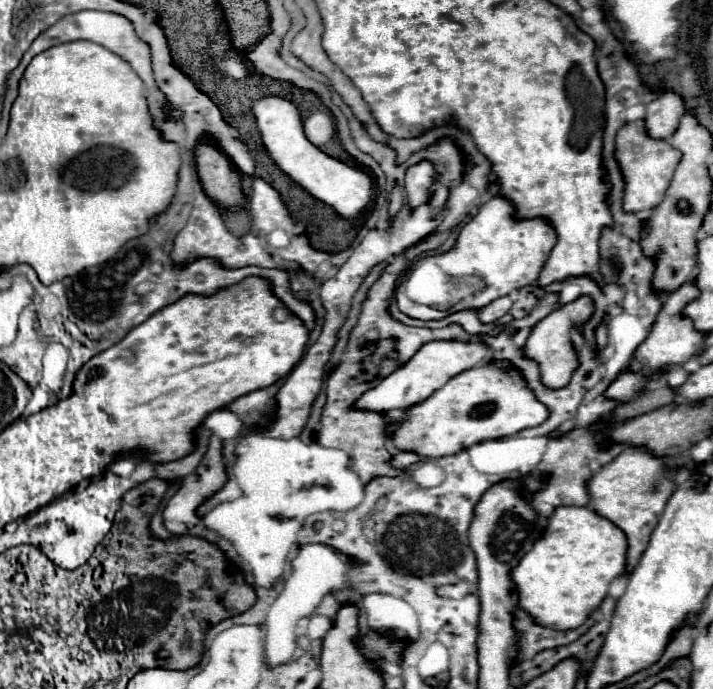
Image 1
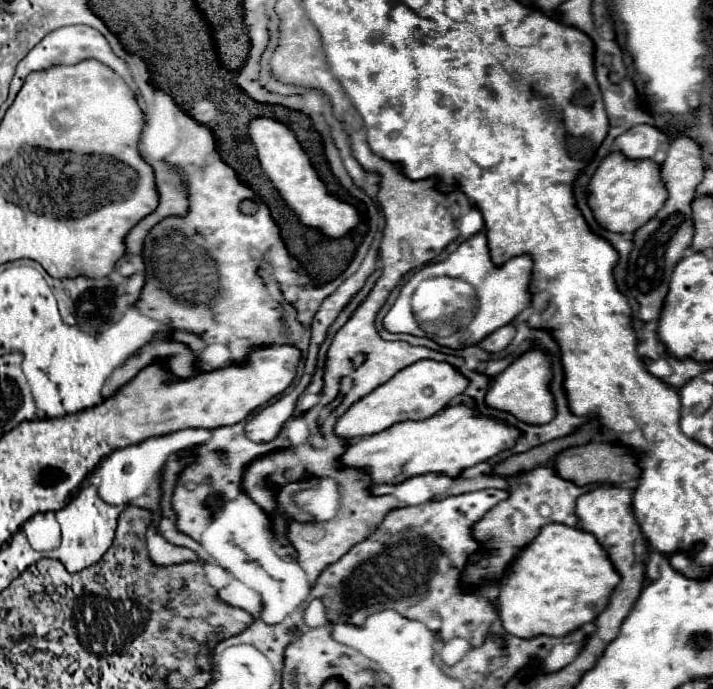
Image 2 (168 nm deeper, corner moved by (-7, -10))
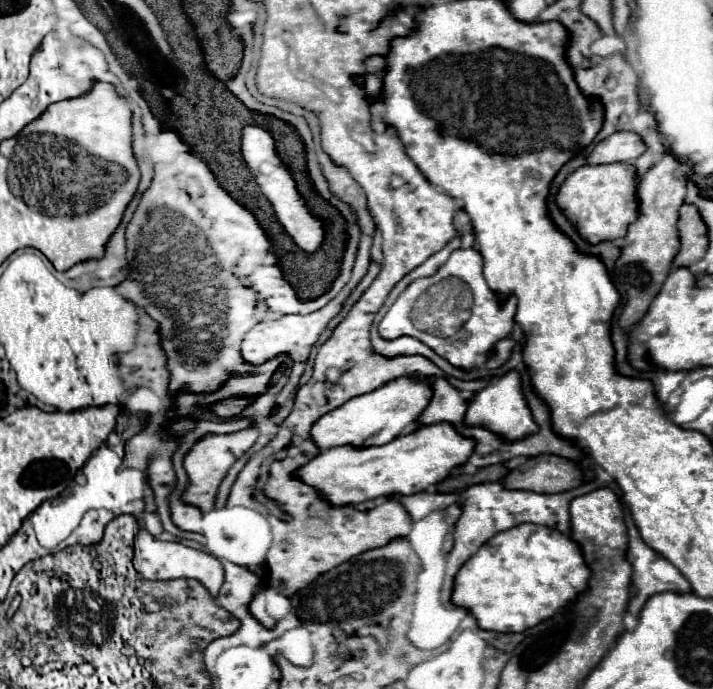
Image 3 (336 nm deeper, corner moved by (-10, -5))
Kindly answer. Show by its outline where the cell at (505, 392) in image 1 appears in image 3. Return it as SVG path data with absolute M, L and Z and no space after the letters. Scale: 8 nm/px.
M450 422L422 424L416 430L394 438L384 446L334 446L320 452L302 466L296 476L314 486L334 506L358 504L384 494L416 494L430 490L450 476L452 470L464 466L472 456L472 438L464 438Z

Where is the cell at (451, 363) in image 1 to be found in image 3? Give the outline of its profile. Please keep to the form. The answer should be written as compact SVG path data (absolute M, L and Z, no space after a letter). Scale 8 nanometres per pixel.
M424 376L394 378L392 382L386 382L384 386L368 394L356 396L346 404L342 404L340 408L324 414L310 430L312 442L320 450L328 450L332 446L344 446L344 444L354 444L360 448L386 444L416 426L420 414L426 410L432 396L434 396L434 388L430 378Z

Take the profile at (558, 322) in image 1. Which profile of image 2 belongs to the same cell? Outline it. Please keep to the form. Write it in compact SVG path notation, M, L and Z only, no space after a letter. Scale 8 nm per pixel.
M529 349L523 355L519 355L503 373L499 373L489 385L485 403L491 409L511 413L523 423L529 425L543 425L549 423L555 415L555 405L553 405L553 395L549 393L549 383L551 383L551 359L549 355Z

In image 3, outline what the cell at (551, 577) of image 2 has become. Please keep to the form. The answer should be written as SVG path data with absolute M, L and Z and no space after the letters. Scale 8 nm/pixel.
M520 524L496 534L456 574L452 602L468 608L482 630L524 632L552 618L588 586L588 566L570 536L548 526Z

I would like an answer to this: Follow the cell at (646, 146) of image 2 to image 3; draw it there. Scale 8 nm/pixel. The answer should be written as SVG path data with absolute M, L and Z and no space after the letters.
M616 132L594 146L592 154L586 158L588 164L612 164L630 162L646 152L646 142L636 132Z

